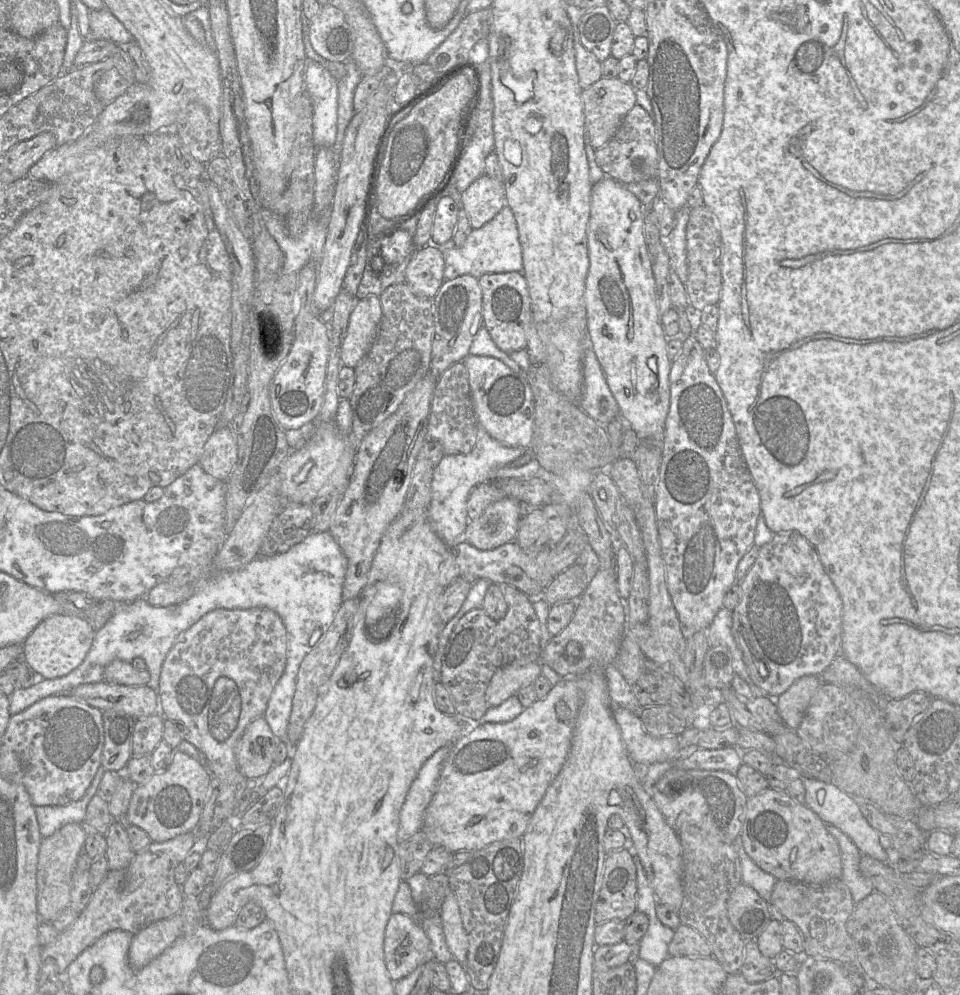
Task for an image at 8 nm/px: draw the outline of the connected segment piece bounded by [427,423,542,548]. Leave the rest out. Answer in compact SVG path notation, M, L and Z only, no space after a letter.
M478 423L477 441L472 451L466 455L444 455L434 467L427 520L449 548L465 541L464 532L468 524L467 500L477 485L504 479L529 480L542 473L536 459L520 467L507 467L519 458L524 450L524 448L509 447L496 441Z

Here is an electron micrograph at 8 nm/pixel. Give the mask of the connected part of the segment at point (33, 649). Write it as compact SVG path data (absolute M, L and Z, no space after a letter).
M54 614L38 624L23 642L22 659L39 679L63 677L76 669L89 652L96 630L84 617L70 614Z

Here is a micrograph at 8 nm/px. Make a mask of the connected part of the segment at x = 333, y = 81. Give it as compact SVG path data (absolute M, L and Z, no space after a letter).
M308 60L305 89L314 107L314 143L317 147L333 147L337 135L338 80L327 69L326 62Z

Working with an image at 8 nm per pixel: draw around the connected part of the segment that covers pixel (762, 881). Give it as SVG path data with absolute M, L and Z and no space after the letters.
M740 834L732 843L741 861L741 881L742 883L754 888L758 894L767 902L771 919L782 922L785 917L772 904L771 895L773 887L778 880L772 874L761 869L746 853Z

